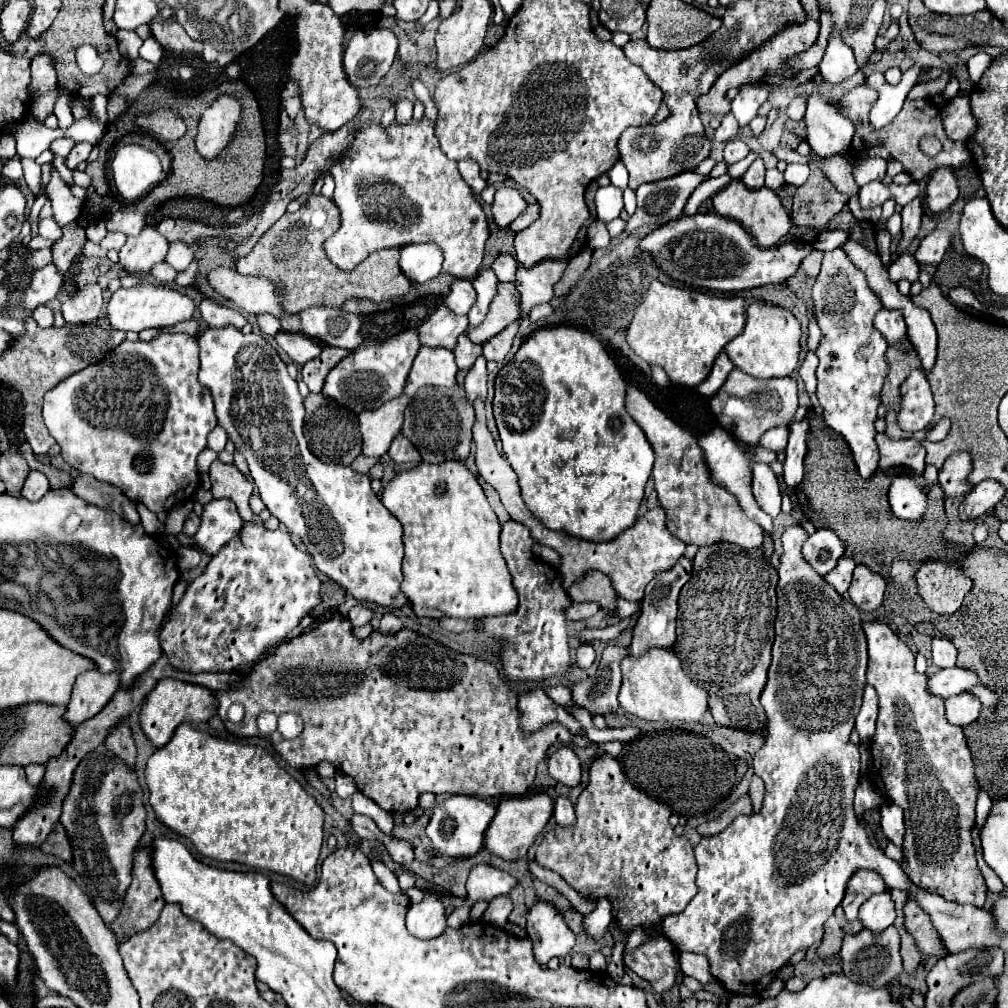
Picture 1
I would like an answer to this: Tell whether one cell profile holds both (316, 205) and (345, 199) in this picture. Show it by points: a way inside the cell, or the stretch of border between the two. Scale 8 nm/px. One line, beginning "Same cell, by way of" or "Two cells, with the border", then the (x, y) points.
Two cells, with the border (332, 199), (337, 208), (339, 208), (342, 224), (339, 230), (334, 233), (334, 236), (331, 236), (324, 245), (324, 251), (329, 259)

